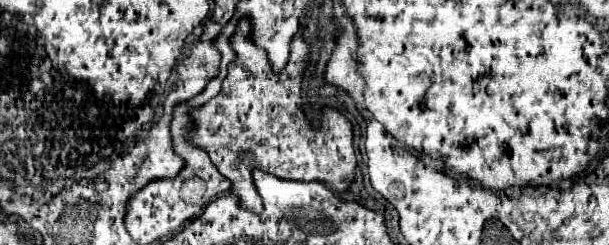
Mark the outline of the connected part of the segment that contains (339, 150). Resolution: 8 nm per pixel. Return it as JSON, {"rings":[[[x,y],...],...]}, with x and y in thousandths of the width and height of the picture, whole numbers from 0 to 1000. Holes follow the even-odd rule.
{"rings":[[[396,86],[389,110],[386,151],[379,159],[379,192],[389,208],[389,249],[379,257],[376,273],[376,306],[366,331],[366,363],[363,380],[346,404],[343,420],[337,420],[333,437],[317,445],[317,478],[320,478],[320,535],[314,551],[314,576],[320,592],[327,592],[330,608],[337,608],[346,641],[346,657],[353,665],[353,682],[360,690],[360,706],[366,722],[373,722],[379,739],[379,780],[386,796],[392,796],[396,837],[415,869],[429,869],[432,837],[429,837],[429,804],[415,755],[415,722],[412,698],[419,682],[458,722],[458,731],[475,731],[475,739],[530,739],[534,755],[544,755],[547,771],[560,780],[567,763],[573,763],[573,731],[580,731],[583,706],[583,624],[580,624],[580,567],[576,567],[576,510],[573,494],[545,441],[532,441],[529,449],[529,514],[527,535],[514,535],[504,502],[504,486],[498,478],[498,445],[494,445],[494,306],[498,306],[498,273],[504,257],[507,233],[507,184],[498,167],[494,135],[488,135],[481,151],[481,184],[478,184],[478,224],[481,241],[475,241],[475,265],[452,306],[442,273],[442,241],[435,224],[432,200],[419,192],[402,143],[409,135],[409,86]],[[412,616],[409,633],[399,641],[399,657],[392,657],[396,624]]]}

